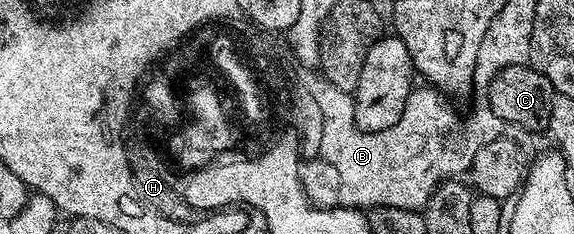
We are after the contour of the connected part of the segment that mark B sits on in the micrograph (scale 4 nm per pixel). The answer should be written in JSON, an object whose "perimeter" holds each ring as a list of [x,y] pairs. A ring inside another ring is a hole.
{"perimeter":[[[417,88],[408,100],[413,102],[413,122],[402,114],[397,124],[377,133],[349,126],[345,122],[345,110],[325,106],[323,118],[329,118],[329,134],[337,134],[337,138],[325,138],[323,134],[319,156],[336,169],[340,182],[339,204],[346,209],[383,206],[422,211],[442,182],[466,175],[479,149],[494,145],[507,130],[506,123],[485,106],[476,112],[475,120],[464,122],[459,118],[445,118],[445,110],[452,105],[441,107],[435,98],[421,106],[417,102]],[[421,118],[429,118],[429,122],[421,122]],[[409,126],[429,126],[429,130],[437,126],[437,130],[445,130],[445,138],[409,138]]]}

